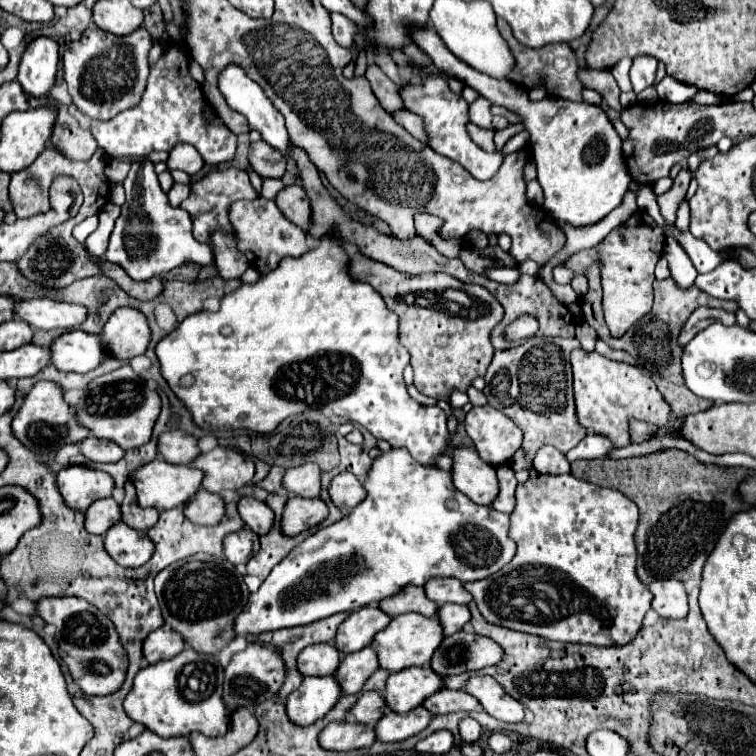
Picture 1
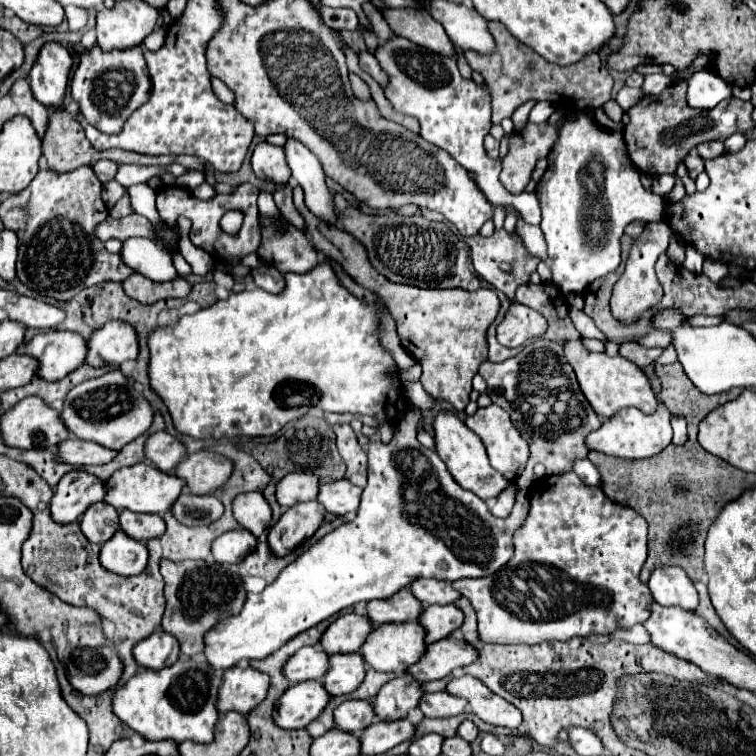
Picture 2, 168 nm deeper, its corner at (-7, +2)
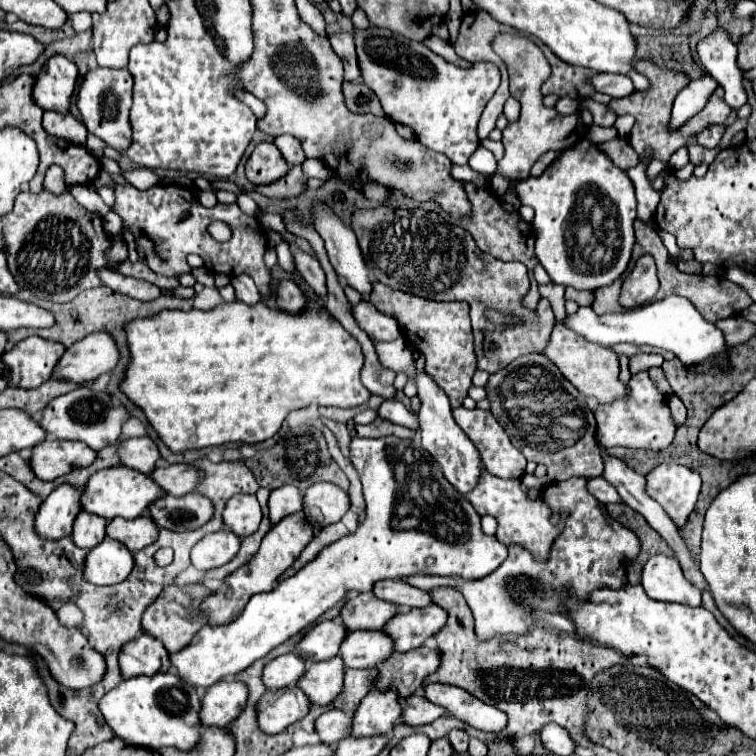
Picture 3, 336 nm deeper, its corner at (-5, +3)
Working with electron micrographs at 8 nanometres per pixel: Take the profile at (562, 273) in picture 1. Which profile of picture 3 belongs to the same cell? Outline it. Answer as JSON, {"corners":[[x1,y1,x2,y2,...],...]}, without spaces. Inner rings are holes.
{"corners":[[580,140,566,154,560,154,542,176,530,176,526,182,516,184,514,190,522,204,536,210,532,222,536,256,554,284,596,290,612,284,626,270,634,244,634,184,598,144]]}

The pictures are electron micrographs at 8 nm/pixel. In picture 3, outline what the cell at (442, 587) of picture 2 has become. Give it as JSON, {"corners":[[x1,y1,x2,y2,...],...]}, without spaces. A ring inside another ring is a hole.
{"corners":[[380,580,380,584,376,584,376,590,372,590,374,596,380,596,388,602,400,604,400,606,408,606,408,608,424,608,432,604,432,598,426,590,414,588,404,580]]}

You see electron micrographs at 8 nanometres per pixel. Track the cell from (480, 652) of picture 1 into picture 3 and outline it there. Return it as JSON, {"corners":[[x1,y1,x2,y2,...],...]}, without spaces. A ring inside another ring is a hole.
{"corners":[[416,648,412,652,396,652,388,664,380,664,380,680,376,688,390,688,394,686,400,698,408,698,414,694,426,676,434,674,440,666,440,650,438,648]]}

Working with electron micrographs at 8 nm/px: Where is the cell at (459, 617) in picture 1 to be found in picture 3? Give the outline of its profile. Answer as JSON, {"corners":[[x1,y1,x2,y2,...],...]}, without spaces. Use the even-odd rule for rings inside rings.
{"corners":[[432,604,426,608,398,612,384,630,392,636,392,640,396,640,396,652,408,652,420,648,430,636,438,634,446,622,448,612]]}

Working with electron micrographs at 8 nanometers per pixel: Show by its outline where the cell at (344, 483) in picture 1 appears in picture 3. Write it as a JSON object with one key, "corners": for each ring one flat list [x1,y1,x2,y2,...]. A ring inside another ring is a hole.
{"corners":[[316,482,304,492,304,514,310,524,328,526,350,510,350,496,332,482]]}

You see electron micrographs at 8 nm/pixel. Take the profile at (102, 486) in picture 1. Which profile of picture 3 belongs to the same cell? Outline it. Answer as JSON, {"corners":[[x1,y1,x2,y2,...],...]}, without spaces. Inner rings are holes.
{"corners":[[60,484,42,504,36,514,36,532,40,536,58,540,72,532,72,524,80,508,82,490,72,484]]}

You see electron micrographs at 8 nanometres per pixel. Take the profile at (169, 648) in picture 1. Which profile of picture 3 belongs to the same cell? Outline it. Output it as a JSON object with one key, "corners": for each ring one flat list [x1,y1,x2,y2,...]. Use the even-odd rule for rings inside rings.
{"corners":[[142,634,136,640,128,642,120,652,120,670,124,678,134,678,140,674,154,676,160,670,160,658,164,654,164,646,160,640]]}

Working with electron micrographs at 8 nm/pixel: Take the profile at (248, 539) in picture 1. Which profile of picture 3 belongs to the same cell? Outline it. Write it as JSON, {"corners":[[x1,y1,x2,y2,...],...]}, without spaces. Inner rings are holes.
{"corners":[[220,530,220,532,204,536,192,548,190,558,196,568,210,570,230,562,238,550,240,550,240,538,230,530]]}

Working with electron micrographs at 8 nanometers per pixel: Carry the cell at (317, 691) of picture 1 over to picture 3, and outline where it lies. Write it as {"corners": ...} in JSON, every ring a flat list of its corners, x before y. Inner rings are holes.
{"corners":[[298,688,268,690,258,704,258,724,266,734,280,734,310,710,308,696]]}

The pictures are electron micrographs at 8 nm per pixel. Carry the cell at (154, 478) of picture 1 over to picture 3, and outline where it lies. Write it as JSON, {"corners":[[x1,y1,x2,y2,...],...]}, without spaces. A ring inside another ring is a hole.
{"corners":[[116,466,116,468,106,468,106,470,96,472,86,482,84,492,82,492,82,508,86,512,104,516,106,520,112,520,116,516,138,518,162,494,164,494,164,490,158,488,158,484,152,480,152,476,142,474,138,470,132,470,132,468,126,468,126,466]]}

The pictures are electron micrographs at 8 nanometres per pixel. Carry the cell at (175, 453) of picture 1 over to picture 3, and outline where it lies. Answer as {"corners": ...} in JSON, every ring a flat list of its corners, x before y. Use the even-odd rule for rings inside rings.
{"corners":[[150,436,130,438,120,444,120,462,128,468,150,474,156,468,158,460,160,460,160,452]]}

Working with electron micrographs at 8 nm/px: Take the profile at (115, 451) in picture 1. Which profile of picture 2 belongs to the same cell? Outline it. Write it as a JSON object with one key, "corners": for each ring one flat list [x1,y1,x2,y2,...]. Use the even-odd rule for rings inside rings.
{"corners":[[66,439,58,445,56,461,68,463,72,467,86,467,86,465,104,465,116,457,116,451,106,449,98,443,88,443,82,439]]}

